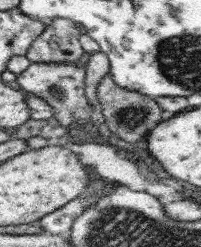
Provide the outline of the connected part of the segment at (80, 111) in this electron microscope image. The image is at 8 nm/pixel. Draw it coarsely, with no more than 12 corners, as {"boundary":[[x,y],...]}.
{"boundary":[[32,63],[17,76],[62,126],[82,126],[93,107],[85,67]]}

